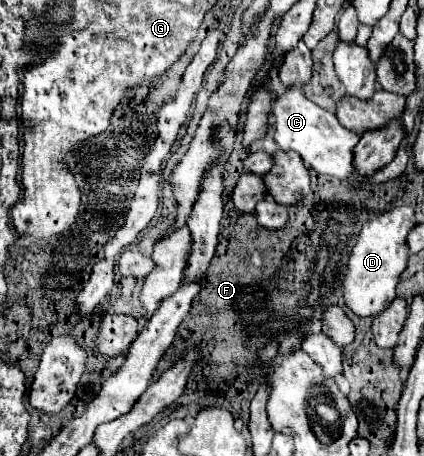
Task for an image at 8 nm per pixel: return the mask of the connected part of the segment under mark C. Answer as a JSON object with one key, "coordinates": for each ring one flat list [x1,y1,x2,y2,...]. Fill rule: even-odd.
{"coordinates":[[290,87,284,91,284,95,276,97,272,109,272,125,274,141,278,147,282,151,296,151,314,171,336,179,348,179,352,175,354,139,358,139,358,135,342,129,336,115,306,99,298,87]]}

